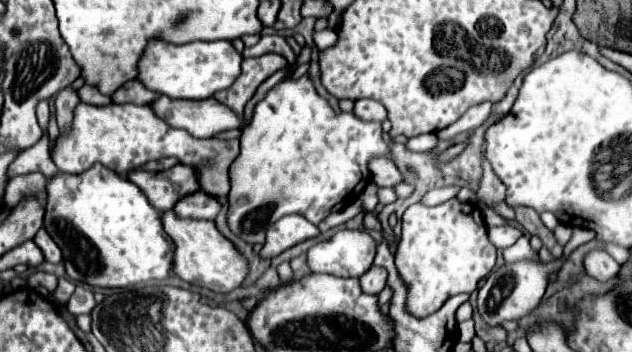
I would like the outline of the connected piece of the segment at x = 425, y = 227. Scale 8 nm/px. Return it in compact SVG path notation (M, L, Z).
M457 198L447 200L439 206L425 206L419 202L405 210L401 224L403 224L403 236L395 252L395 264L401 278L409 286L407 308L415 316L429 316L431 312L439 310L447 298L455 294L461 292L471 294L473 290L477 290L479 280L485 278L495 266L495 246L487 238L487 224L483 220L481 210L475 204L463 204Z

